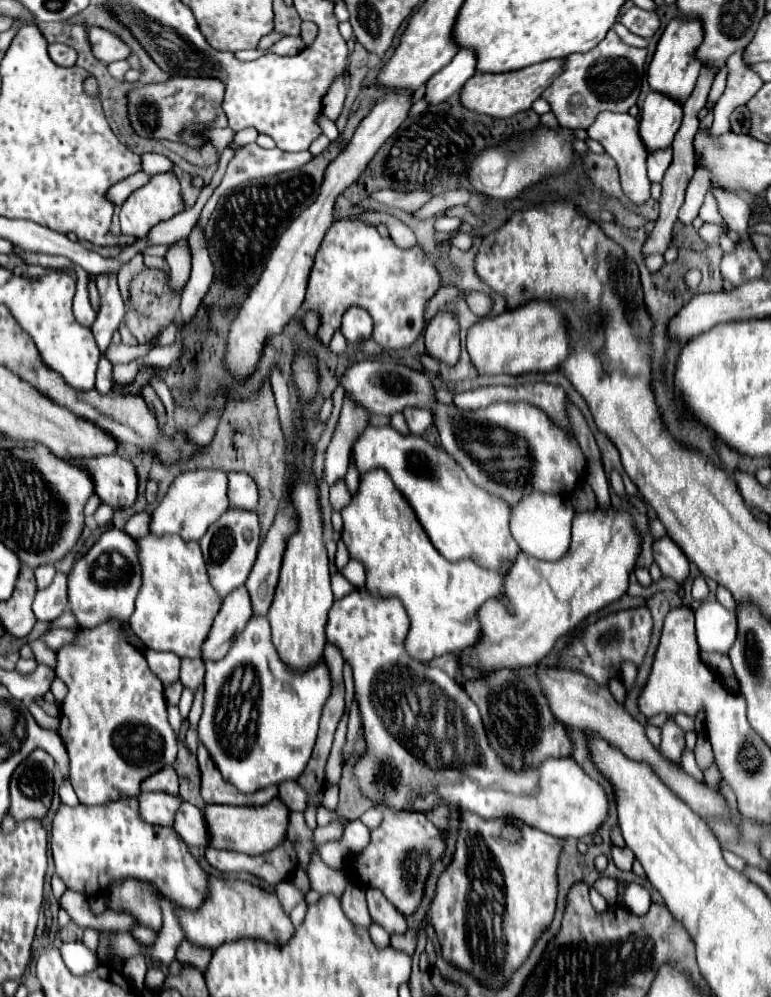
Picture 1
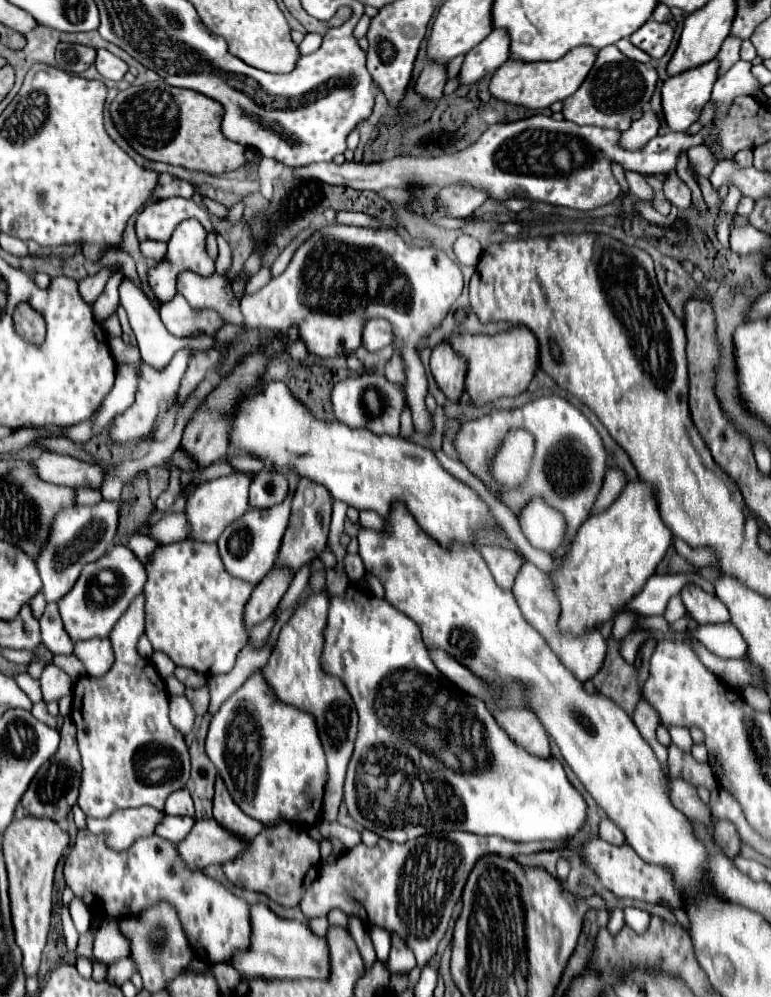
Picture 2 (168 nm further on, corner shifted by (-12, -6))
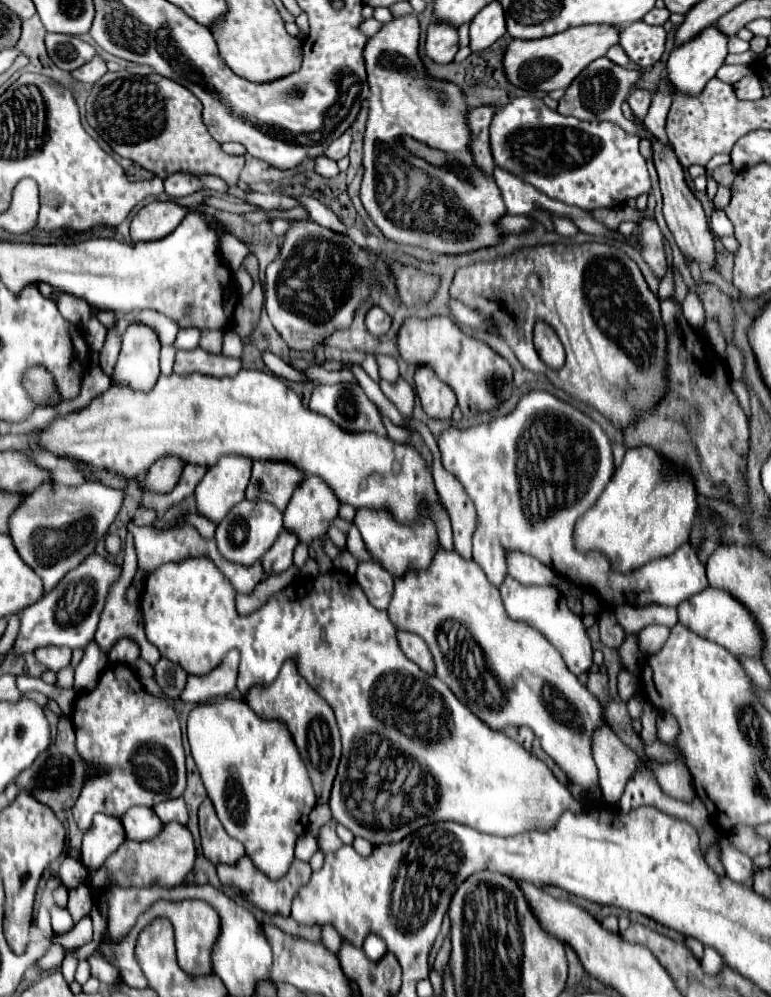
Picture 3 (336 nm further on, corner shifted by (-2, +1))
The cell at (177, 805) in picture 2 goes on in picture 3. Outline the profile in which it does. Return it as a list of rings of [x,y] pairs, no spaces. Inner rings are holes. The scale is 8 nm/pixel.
[[[174,798],[174,800],[166,800],[162,804],[154,806],[154,812],[160,816],[160,820],[164,824],[168,822],[180,822],[186,824],[188,822],[188,812],[186,812],[186,804],[182,798]]]

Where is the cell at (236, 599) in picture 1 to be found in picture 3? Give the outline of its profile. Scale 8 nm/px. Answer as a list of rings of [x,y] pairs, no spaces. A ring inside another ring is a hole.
[[[280,532],[272,548],[262,556],[262,568],[264,574],[282,574],[292,566],[292,552],[296,548],[298,540],[290,536],[290,532]]]

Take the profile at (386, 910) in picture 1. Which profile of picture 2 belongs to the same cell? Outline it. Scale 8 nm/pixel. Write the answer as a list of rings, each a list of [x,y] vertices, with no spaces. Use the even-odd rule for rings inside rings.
[[[400,939],[392,941],[392,951],[390,957],[386,961],[386,969],[392,975],[400,975],[400,973],[410,973],[416,967],[416,959],[412,955],[412,951],[408,951],[408,947],[404,947],[404,943],[400,943]]]

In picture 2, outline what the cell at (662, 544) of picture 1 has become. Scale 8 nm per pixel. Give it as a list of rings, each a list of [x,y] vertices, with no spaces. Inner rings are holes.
[[[694,585],[684,587],[682,593],[682,603],[688,611],[688,615],[698,623],[698,625],[720,625],[730,621],[730,613],[726,605],[716,597],[710,595]]]

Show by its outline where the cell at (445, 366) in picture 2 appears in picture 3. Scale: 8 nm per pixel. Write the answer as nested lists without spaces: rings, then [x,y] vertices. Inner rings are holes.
[[[422,364],[422,368],[416,368],[416,390],[418,396],[422,400],[422,408],[428,416],[432,418],[450,418],[452,410],[456,406],[456,396],[454,392],[448,388],[448,384],[442,384],[438,380],[438,376],[434,376],[434,372],[430,372],[430,368],[426,368],[426,364]]]

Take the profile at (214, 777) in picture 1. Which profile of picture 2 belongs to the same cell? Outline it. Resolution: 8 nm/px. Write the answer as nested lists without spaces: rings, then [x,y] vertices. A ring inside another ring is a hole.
[[[220,777],[216,779],[214,819],[220,827],[224,827],[228,833],[232,833],[234,837],[238,837],[246,843],[252,841],[262,831],[260,823],[256,823],[254,819],[248,819],[248,815],[244,815],[244,811],[240,811],[240,807],[236,807],[236,803],[232,803],[232,797],[228,795],[224,781]]]

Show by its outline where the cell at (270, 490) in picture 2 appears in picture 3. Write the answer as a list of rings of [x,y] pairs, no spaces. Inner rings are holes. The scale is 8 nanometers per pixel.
[[[254,460],[246,498],[268,500],[282,512],[292,496],[292,490],[302,482],[302,476],[304,474],[288,462]]]

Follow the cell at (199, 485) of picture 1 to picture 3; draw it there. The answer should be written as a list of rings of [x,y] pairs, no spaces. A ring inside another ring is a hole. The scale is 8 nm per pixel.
[[[222,456],[198,482],[194,498],[200,516],[218,524],[232,506],[244,500],[252,462],[242,456]]]

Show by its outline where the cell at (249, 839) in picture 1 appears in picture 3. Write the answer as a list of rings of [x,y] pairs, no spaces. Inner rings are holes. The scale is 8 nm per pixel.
[[[166,824],[162,828],[162,832],[152,840],[144,840],[144,842],[126,840],[114,852],[114,856],[110,856],[106,860],[106,864],[102,868],[98,868],[96,872],[90,874],[88,888],[90,888],[90,892],[96,894],[108,882],[108,874],[110,874],[110,878],[118,880],[118,884],[124,884],[124,886],[142,888],[142,886],[148,886],[150,882],[158,882],[162,886],[176,886],[176,884],[184,882],[186,874],[194,866],[194,860],[196,860],[196,844],[194,844],[194,836],[188,830],[188,826]]]

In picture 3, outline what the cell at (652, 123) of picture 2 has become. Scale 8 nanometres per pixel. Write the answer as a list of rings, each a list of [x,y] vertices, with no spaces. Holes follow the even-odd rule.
[[[636,88],[636,90],[628,96],[628,104],[630,104],[632,114],[634,114],[634,118],[636,118],[638,122],[644,120],[646,112],[648,112],[648,108],[650,108],[650,100],[652,100],[652,94],[650,94],[648,90],[640,90],[640,88]]]

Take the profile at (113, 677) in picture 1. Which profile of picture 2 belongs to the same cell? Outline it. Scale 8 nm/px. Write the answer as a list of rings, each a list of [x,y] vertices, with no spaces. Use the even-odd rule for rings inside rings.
[[[144,593],[134,597],[128,611],[110,633],[116,663],[104,679],[78,679],[72,701],[72,721],[78,727],[82,755],[82,787],[78,805],[92,819],[104,819],[116,809],[150,805],[164,809],[168,795],[186,787],[190,753],[184,735],[168,719],[164,681],[148,659],[138,657],[136,643],[144,633]]]

